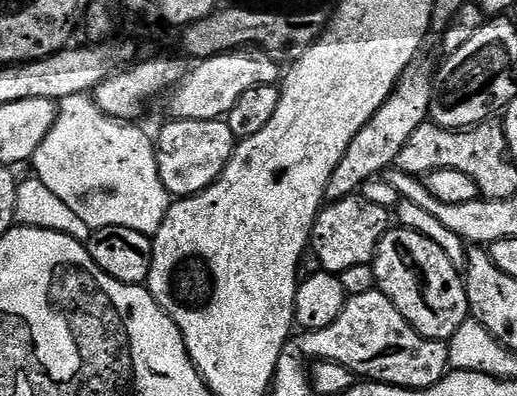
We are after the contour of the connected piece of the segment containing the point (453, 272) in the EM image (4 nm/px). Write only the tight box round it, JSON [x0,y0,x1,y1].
[373,229,469,341]

